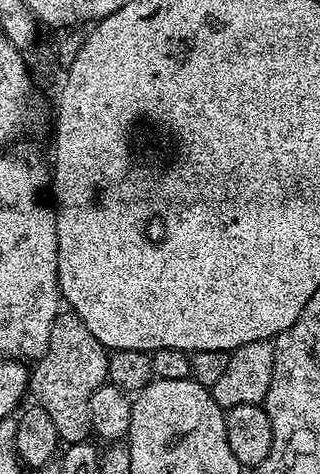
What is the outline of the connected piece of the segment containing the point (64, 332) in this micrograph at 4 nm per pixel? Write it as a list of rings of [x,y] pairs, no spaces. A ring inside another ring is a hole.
[[[61,313],[53,321],[49,345],[30,368],[29,391],[32,396],[35,394],[34,402],[38,407],[49,413],[64,444],[86,443],[92,438],[89,397],[93,397],[97,388],[108,382],[108,354],[108,348],[103,347],[89,329],[85,329],[85,321],[81,321],[79,315]]]

